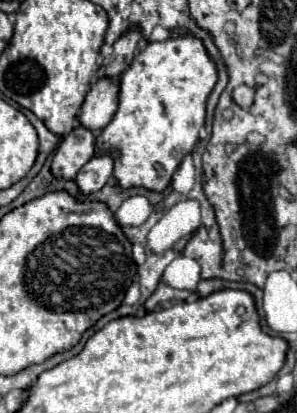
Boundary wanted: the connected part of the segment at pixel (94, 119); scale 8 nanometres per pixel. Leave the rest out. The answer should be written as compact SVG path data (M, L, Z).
M100 77L92 83L90 91L80 109L80 123L96 133L100 133L112 119L118 107L120 83L114 77Z

